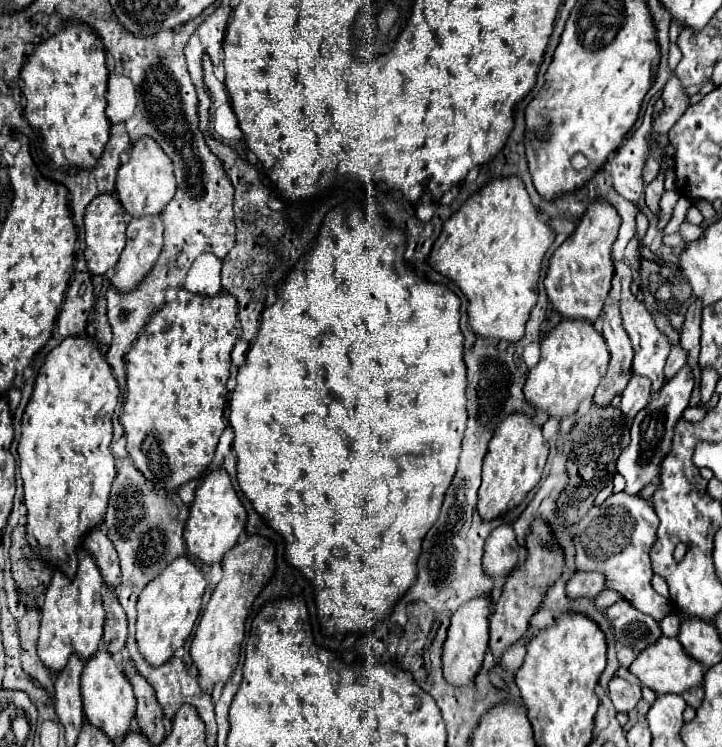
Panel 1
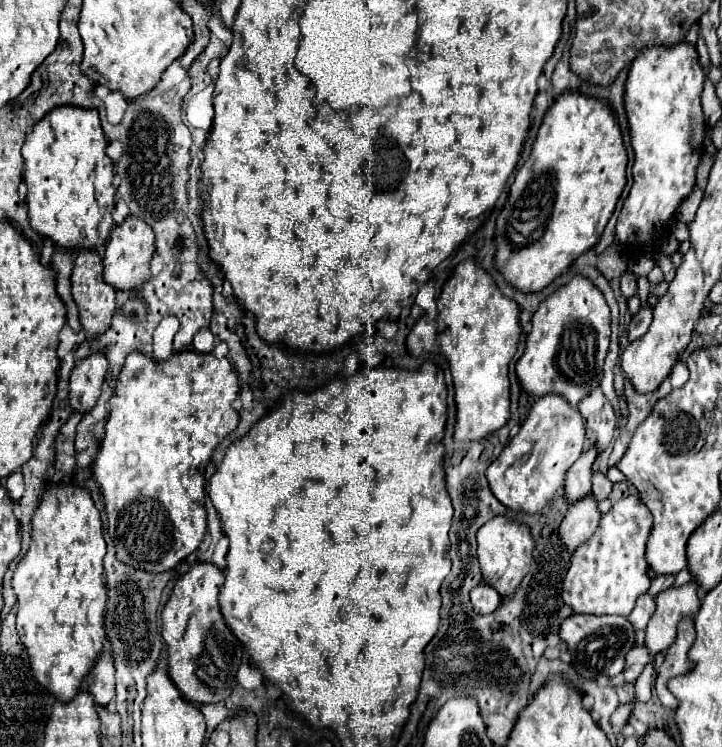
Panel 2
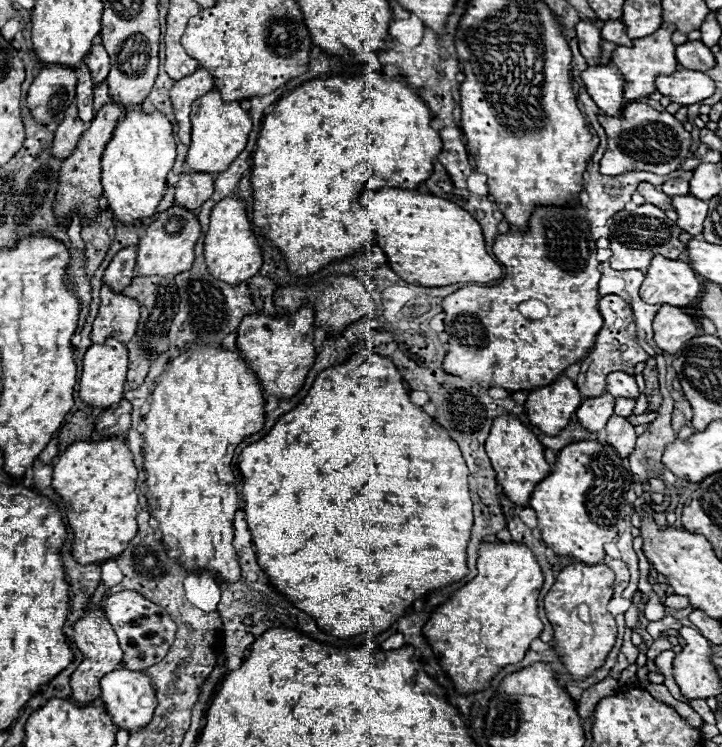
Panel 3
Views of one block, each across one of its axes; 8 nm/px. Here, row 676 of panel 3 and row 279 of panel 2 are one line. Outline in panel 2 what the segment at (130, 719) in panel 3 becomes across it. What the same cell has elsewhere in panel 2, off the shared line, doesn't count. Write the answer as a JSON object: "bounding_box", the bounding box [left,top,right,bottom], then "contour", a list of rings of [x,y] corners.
{"bounding_box":[104,216,156,290],"contour":[[[128,216],[124,224],[118,224],[112,228],[110,232],[110,240],[106,244],[106,252],[104,252],[104,280],[106,284],[110,284],[116,290],[138,290],[142,288],[142,284],[146,280],[150,280],[150,260],[154,254],[156,246],[154,246],[154,232],[152,228],[136,218],[136,216]]]}

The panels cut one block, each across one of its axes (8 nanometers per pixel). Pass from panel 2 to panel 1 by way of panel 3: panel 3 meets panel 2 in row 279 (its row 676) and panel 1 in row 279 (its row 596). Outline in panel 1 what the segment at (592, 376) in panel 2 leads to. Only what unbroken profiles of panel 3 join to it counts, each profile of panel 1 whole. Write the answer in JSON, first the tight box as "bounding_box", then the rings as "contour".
{"bounding_box":[544,200,620,322],"contour":[[[598,200],[588,206],[586,214],[576,226],[576,232],[550,258],[544,286],[554,312],[572,320],[596,322],[608,300],[610,282],[614,276],[612,244],[618,236],[618,226],[620,216],[608,202]]]}

